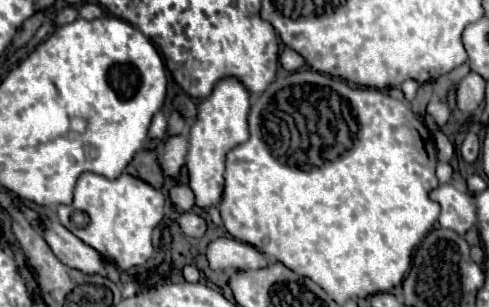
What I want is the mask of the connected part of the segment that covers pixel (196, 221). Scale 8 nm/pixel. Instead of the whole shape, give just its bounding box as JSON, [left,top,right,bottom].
[178,213,206,239]

